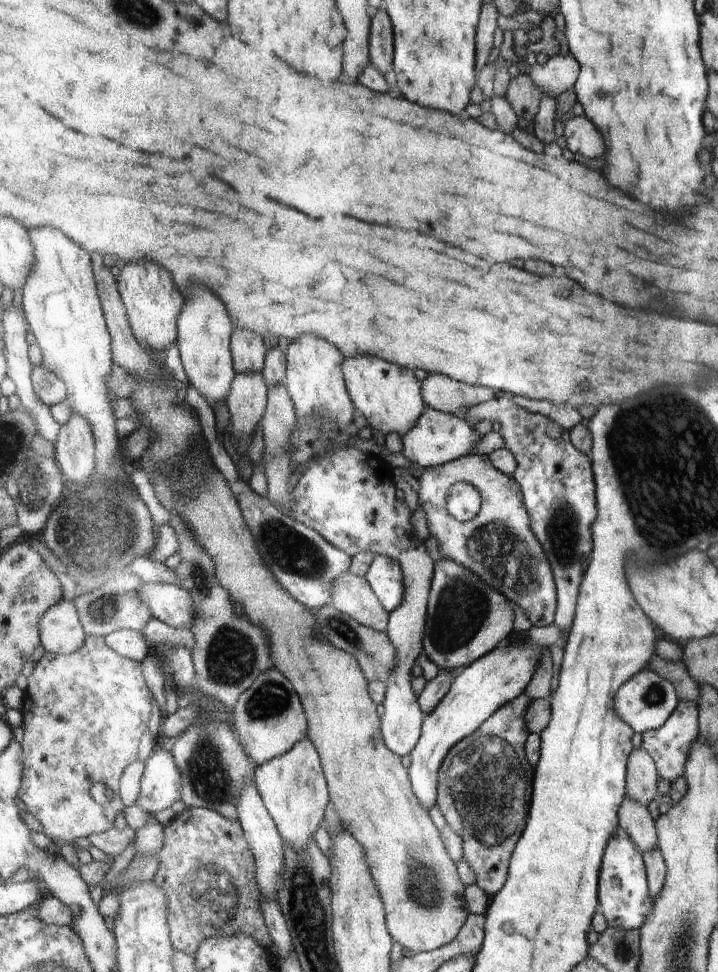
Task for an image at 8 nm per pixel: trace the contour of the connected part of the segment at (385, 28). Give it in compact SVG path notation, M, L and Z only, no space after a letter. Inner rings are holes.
M382 7L374 11L372 17L371 61L380 72L392 68L392 26Z

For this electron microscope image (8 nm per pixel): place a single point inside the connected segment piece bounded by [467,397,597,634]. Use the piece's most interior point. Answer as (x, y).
(556, 479)

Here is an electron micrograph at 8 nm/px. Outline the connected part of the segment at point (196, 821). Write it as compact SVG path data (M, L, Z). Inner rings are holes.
M187 807L166 826L166 840L159 856L156 886L168 893L172 944L195 955L212 936L253 936L270 947L270 930L261 907L262 893L255 879L256 861L243 824L228 820L213 808Z

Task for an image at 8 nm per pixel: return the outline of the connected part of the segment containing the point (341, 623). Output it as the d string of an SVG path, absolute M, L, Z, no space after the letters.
M330 603L324 607L312 608L311 611L312 616L316 617L316 636L328 644L335 645L337 649L355 656L367 680L378 680L384 683L399 666L399 655L387 632L378 632L366 625L361 625L359 621L344 615Z

